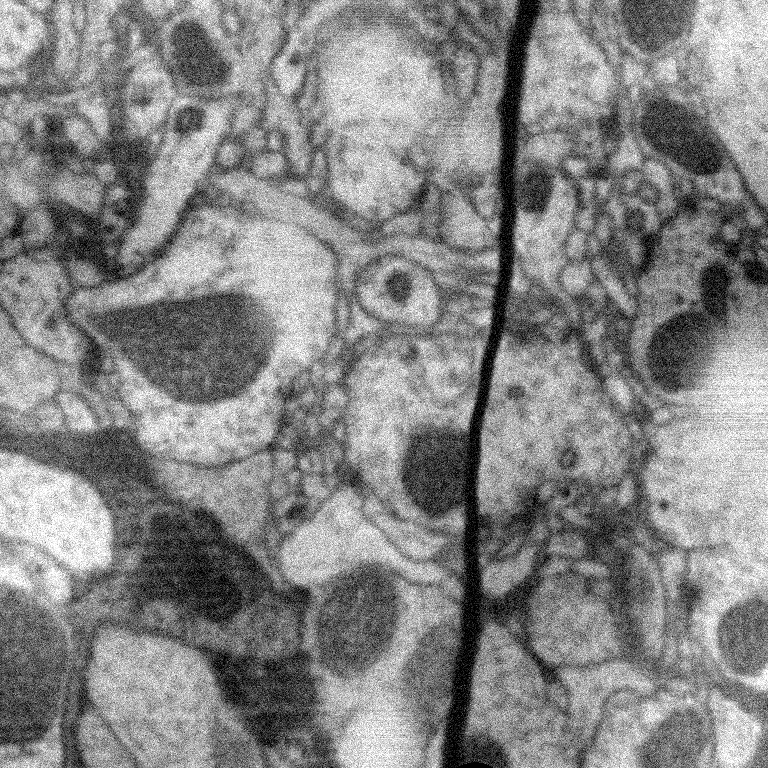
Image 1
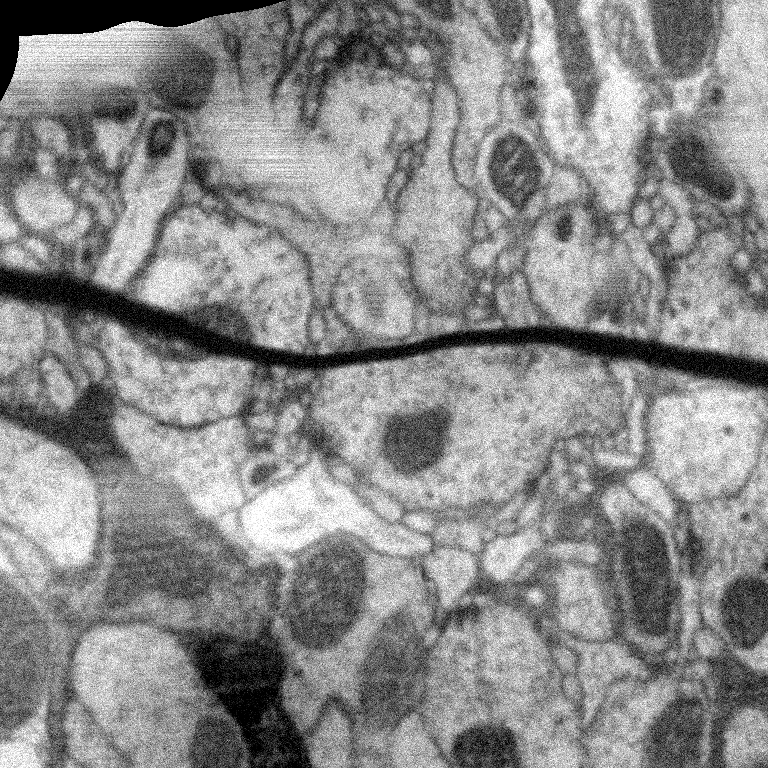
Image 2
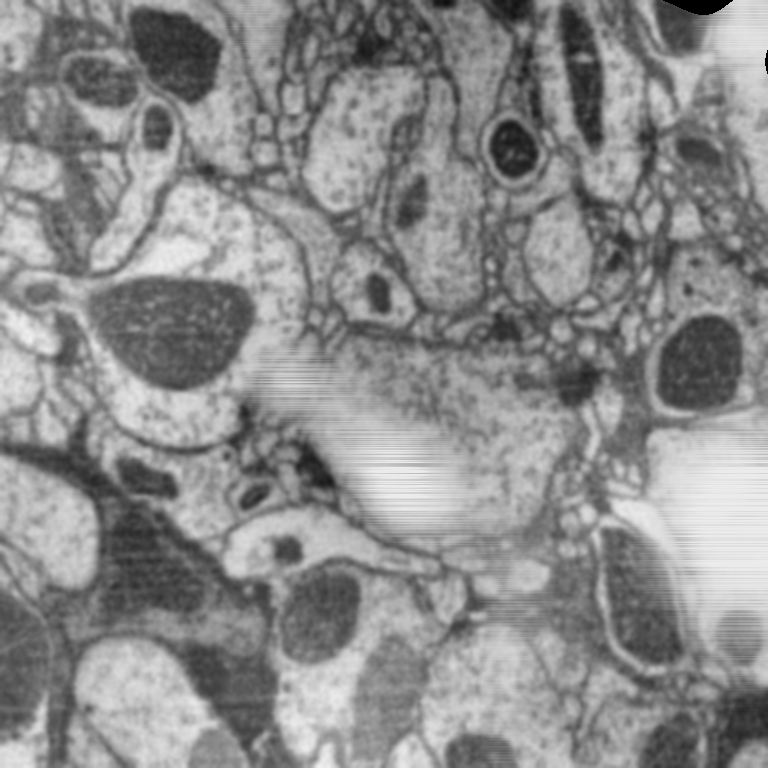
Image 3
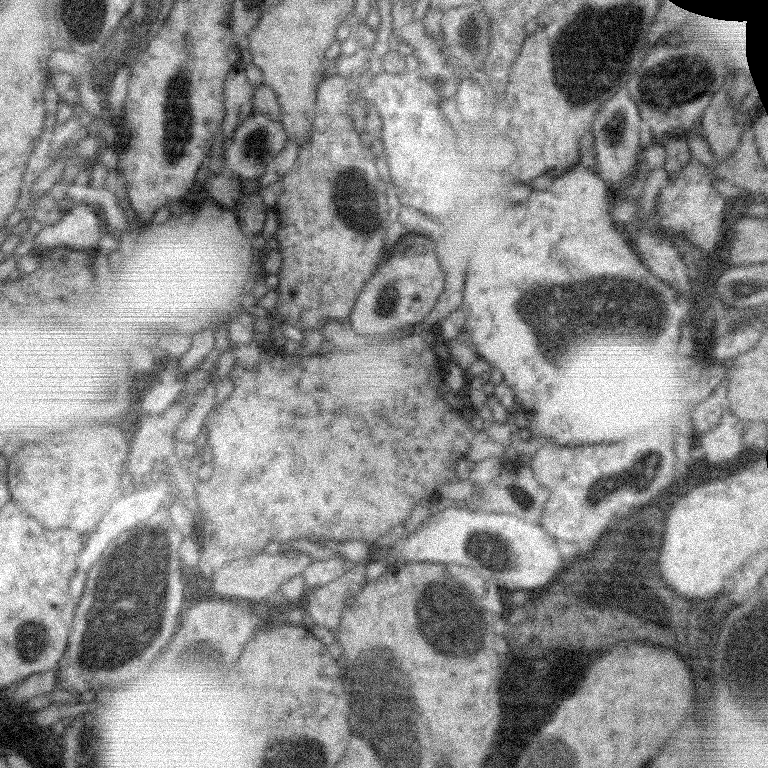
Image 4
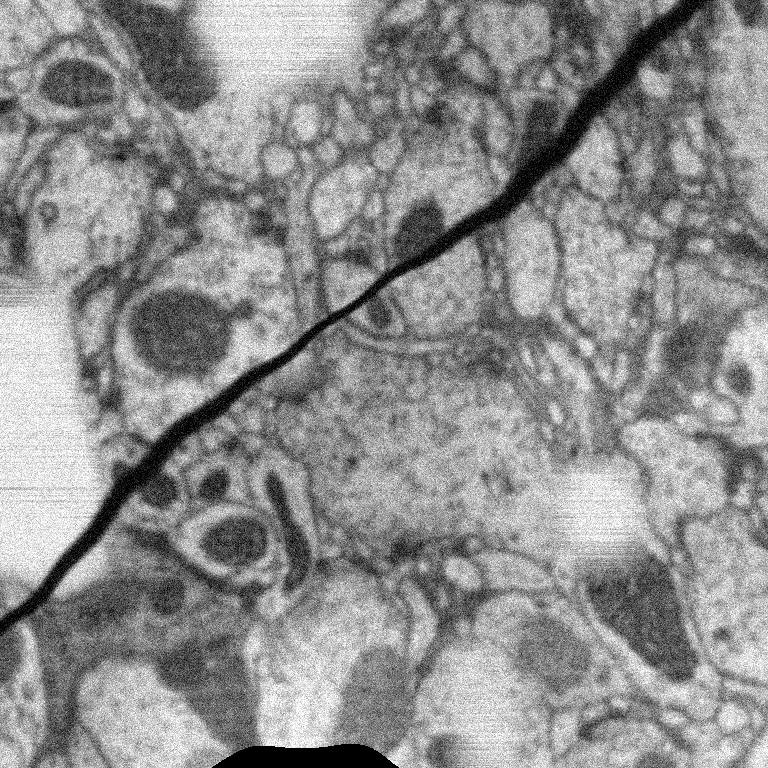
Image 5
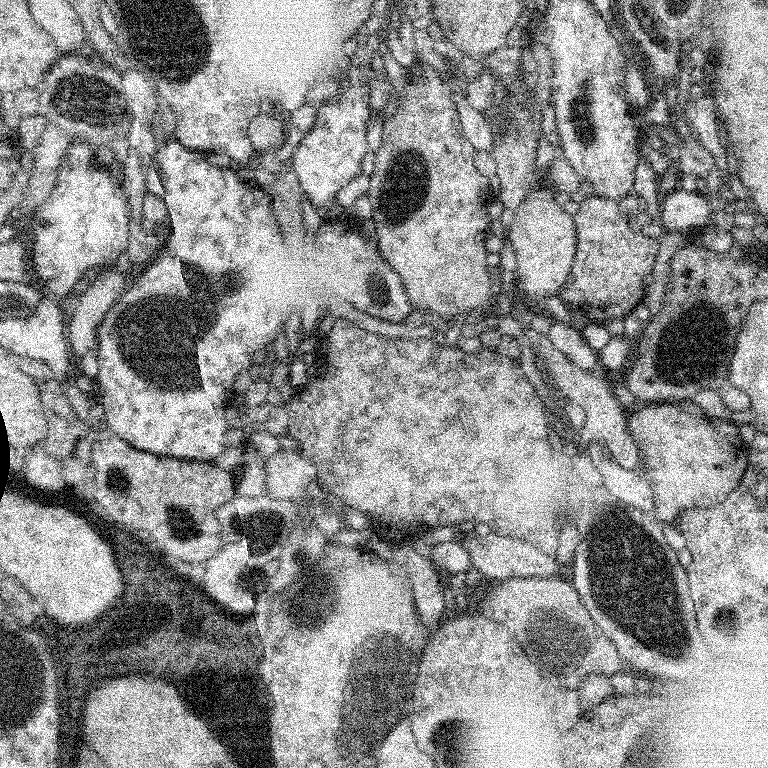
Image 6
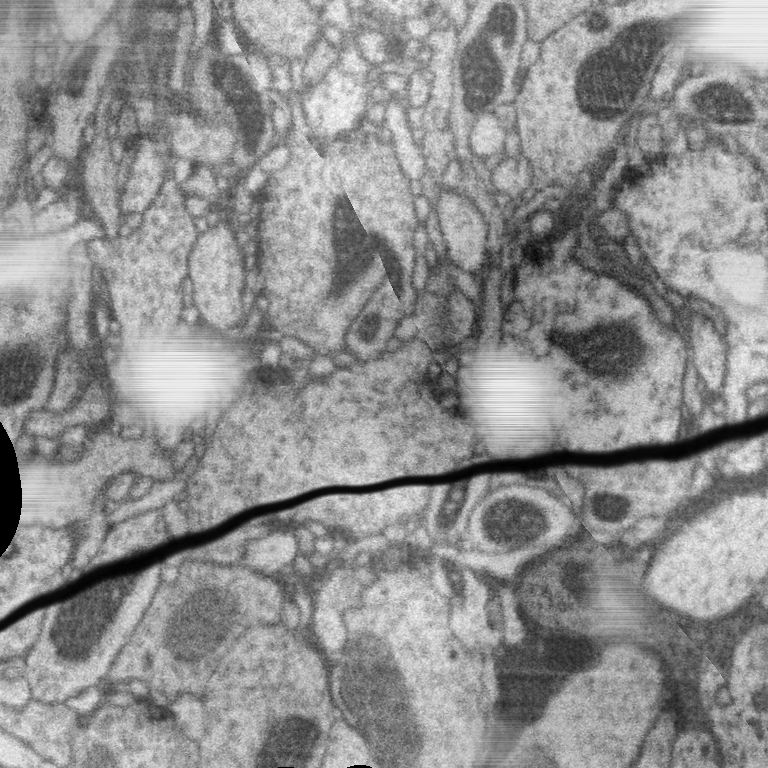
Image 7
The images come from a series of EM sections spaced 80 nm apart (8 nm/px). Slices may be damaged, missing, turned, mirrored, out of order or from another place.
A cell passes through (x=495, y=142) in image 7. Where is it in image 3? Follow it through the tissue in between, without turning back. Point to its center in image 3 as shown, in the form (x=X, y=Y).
(x=294, y=98)

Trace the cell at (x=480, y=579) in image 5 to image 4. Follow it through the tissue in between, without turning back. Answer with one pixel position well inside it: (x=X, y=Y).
(x=318, y=574)

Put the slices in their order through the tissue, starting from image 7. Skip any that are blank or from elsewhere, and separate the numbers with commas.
7, 5, 6, 4, 3, 2, 1

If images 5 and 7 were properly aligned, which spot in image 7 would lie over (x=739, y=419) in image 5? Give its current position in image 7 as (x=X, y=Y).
(x=14, y=429)

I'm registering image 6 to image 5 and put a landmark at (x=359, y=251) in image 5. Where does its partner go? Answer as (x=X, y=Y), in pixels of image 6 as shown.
(x=345, y=221)

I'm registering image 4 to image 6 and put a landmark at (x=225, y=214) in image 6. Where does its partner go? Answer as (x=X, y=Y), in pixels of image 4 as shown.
(x=536, y=234)

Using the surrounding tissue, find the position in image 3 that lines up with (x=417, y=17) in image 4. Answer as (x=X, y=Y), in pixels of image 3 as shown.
(x=350, y=17)

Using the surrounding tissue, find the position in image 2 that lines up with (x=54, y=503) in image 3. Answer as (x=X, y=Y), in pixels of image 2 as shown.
(x=56, y=485)

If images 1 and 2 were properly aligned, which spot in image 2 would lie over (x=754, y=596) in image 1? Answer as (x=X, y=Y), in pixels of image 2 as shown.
(x=758, y=560)

